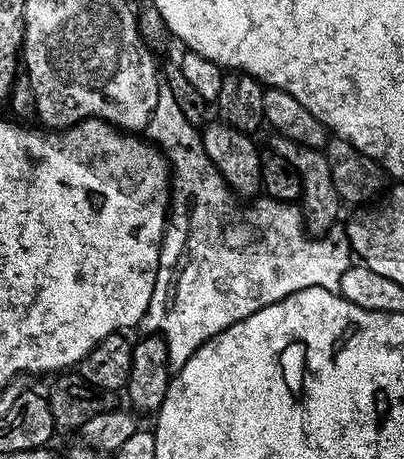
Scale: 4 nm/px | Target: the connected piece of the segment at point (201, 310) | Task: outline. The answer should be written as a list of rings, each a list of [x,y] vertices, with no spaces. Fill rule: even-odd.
[[[161,87],[158,91],[158,103],[154,107],[146,126],[147,140],[157,149],[163,151],[168,159],[170,166],[170,204],[168,206],[168,220],[164,226],[164,242],[160,245],[158,275],[154,283],[154,291],[150,295],[150,303],[146,307],[144,318],[140,320],[139,328],[145,334],[159,335],[164,338],[164,342],[168,345],[168,368],[172,371],[183,367],[186,359],[190,359],[190,355],[194,355],[194,351],[198,347],[202,347],[204,341],[209,341],[214,335],[226,331],[226,327],[254,315],[254,311],[258,311],[262,307],[270,307],[270,303],[278,303],[298,291],[306,291],[312,287],[322,287],[333,291],[339,290],[342,275],[346,275],[346,271],[354,263],[352,244],[348,242],[347,232],[343,228],[333,227],[323,235],[310,235],[304,227],[304,214],[295,204],[287,201],[273,201],[271,197],[264,195],[261,196],[262,199],[257,205],[248,205],[245,209],[240,209],[239,203],[236,202],[239,200],[229,189],[228,184],[224,181],[224,176],[216,170],[216,164],[212,162],[210,155],[206,155],[201,130],[199,128],[195,129],[188,122],[188,117],[184,112],[186,112],[185,106],[174,103],[174,95],[170,95],[167,87]]]

